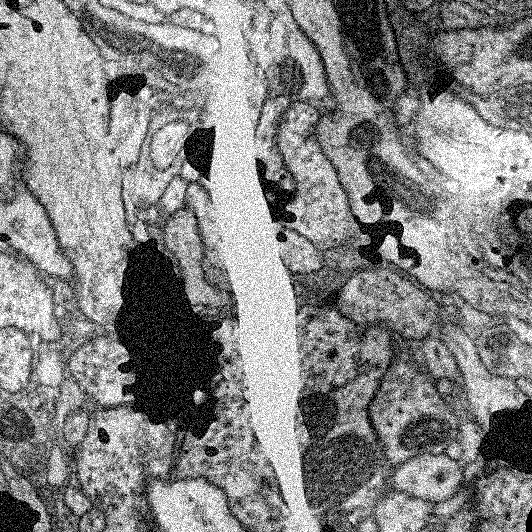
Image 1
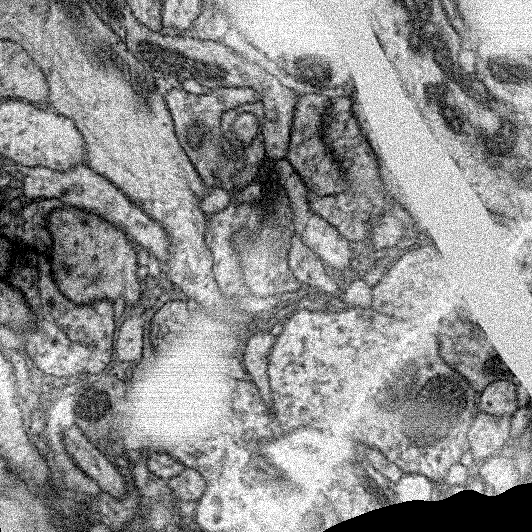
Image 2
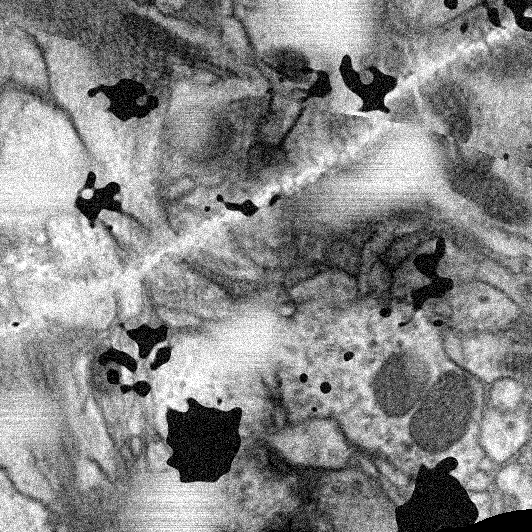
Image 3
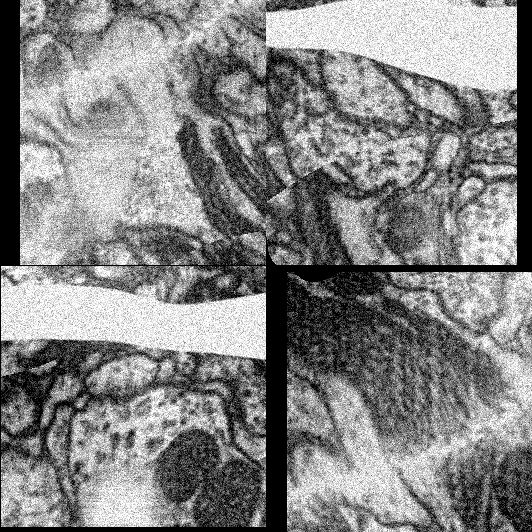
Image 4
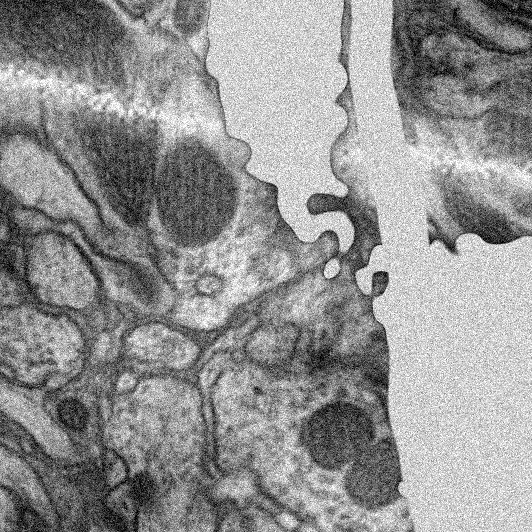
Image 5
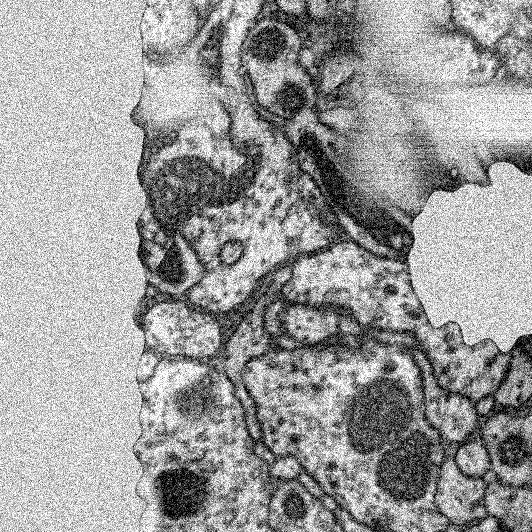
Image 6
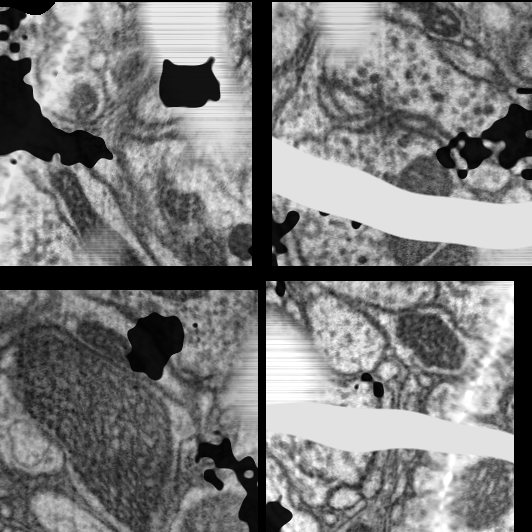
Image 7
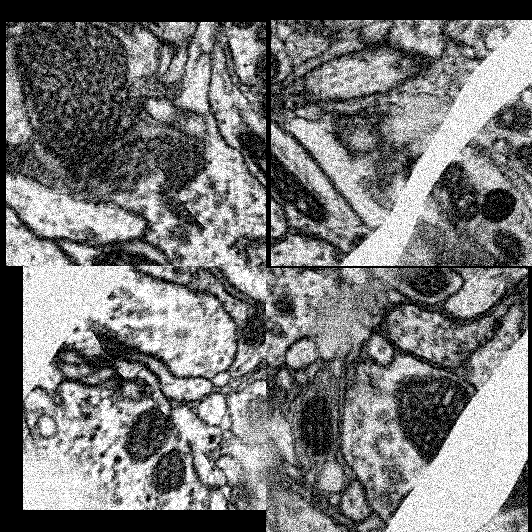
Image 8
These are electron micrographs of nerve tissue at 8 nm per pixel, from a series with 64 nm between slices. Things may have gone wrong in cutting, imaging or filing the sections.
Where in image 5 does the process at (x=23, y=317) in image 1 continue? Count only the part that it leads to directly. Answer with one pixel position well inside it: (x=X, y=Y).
(x=58, y=276)

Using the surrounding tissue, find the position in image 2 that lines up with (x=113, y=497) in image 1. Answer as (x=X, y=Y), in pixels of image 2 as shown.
(x=211, y=453)

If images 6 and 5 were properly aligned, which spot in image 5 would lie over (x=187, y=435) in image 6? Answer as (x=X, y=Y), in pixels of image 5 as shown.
(x=158, y=443)

